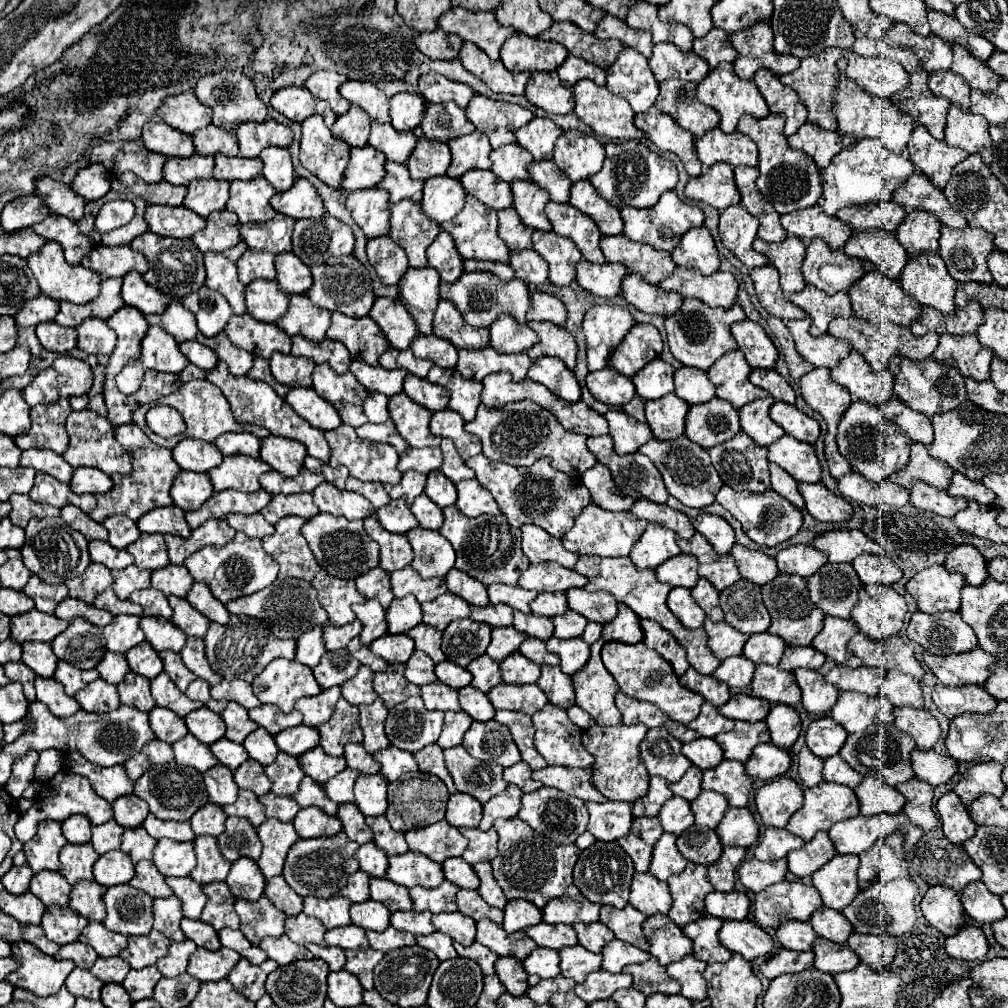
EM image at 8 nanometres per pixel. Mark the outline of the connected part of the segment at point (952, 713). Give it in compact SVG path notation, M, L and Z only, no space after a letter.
M938 684L932 692L932 700L938 706L938 710L946 718L956 718L964 712L978 712L978 714L988 714L996 708L996 700L984 692L980 686L960 686L960 688L950 688Z

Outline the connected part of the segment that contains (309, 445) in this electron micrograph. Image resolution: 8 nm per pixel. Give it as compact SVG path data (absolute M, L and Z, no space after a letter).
M222 360L216 364L214 370L210 370L206 374L206 380L212 382L212 384L216 384L224 392L224 396L226 396L230 408L232 408L232 414L236 416L236 422L240 422L240 424L258 424L258 426L268 428L274 436L284 436L284 438L290 438L290 440L298 440L298 442L302 442L306 446L306 450L308 450L310 456L318 458L322 464L328 464L328 460L330 460L330 448L328 448L328 442L324 438L324 432L318 430L318 428L314 428L314 426L310 426L304 418L300 418L286 404L286 400L280 398L272 390L272 386L268 386L262 380L252 380L248 376L232 376L228 372L228 366Z

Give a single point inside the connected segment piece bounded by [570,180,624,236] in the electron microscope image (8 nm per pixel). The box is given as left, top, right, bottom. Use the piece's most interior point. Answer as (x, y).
(583, 196)

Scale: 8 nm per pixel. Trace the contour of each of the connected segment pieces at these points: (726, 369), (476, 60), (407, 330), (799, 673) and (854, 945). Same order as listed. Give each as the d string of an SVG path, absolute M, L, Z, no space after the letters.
M732 350L712 364L712 368L708 370L708 378L716 386L716 396L740 410L744 404L768 394L750 384L750 372L752 366L744 360L744 354L740 350Z
M464 42L462 50L460 50L460 60L468 72L472 72L480 80L484 80L486 86L492 88L494 92L524 94L524 90L526 90L530 72L520 72L520 74L508 72L500 60L496 60L496 62L490 60L472 42Z
M376 298L370 318L380 326L386 340L396 350L406 350L418 334L416 324L404 304L400 304L400 298Z
M796 670L796 682L802 690L802 704L812 714L826 714L838 700L838 688L826 684L816 670Z
M852 934L848 946L860 956L860 960L874 970L886 970L896 954L896 940L888 934Z

